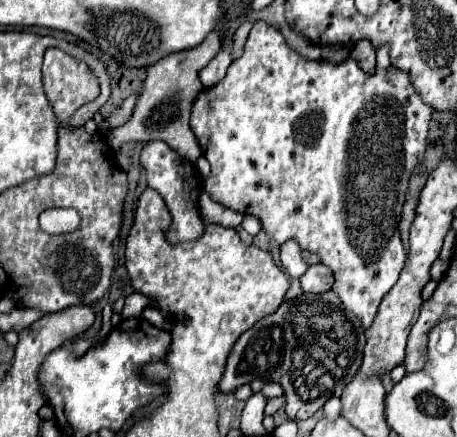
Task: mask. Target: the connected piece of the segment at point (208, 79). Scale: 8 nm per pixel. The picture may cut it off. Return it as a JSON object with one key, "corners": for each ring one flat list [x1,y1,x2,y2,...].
{"corners":[[226,38,224,44,222,44,220,54,218,54,218,56,200,72,200,80,202,80,204,88,216,86,216,84,226,76,226,70,228,70,230,62,232,62,230,50,232,50,232,38]]}

